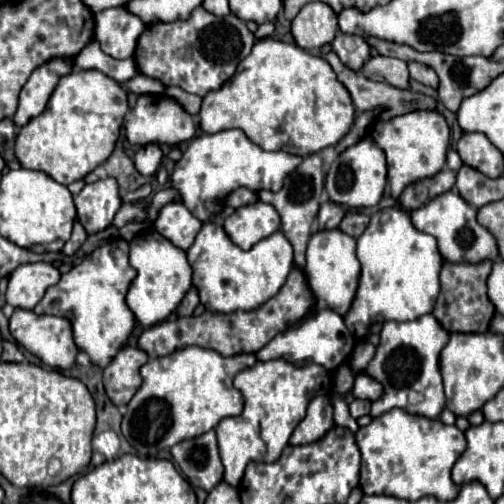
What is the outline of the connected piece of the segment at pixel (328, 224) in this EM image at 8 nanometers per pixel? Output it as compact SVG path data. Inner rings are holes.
M326 201L322 203L320 207L320 213L318 213L318 229L334 229L340 225L344 217L344 209L342 205L336 205L334 201Z

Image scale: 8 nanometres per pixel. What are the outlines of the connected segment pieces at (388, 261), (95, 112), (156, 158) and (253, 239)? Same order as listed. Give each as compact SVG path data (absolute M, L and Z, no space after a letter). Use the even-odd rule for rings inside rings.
M390 207L390 209L380 209L378 213L372 215L370 225L366 231L358 237L358 261L362 265L360 281L356 295L352 299L352 305L348 313L344 315L344 323L352 331L356 339L366 339L368 333L376 333L386 321L412 321L424 313L430 313L434 307L434 301L440 291L440 281L438 273L442 267L442 255L438 253L436 239L428 233L418 231L412 221L410 213L400 209L400 207Z
M94 69L72 71L60 79L44 113L20 127L16 159L22 167L44 171L62 185L84 179L114 151L126 111L128 97L120 83Z
M156 143L144 145L142 149L136 151L136 155L134 155L134 165L136 165L136 169L138 169L142 175L154 175L154 173L158 171L158 167L160 167L162 157L164 157L164 153L162 153L162 149L160 149Z
M264 201L244 205L224 219L224 231L240 249L252 249L258 241L280 229L280 215Z

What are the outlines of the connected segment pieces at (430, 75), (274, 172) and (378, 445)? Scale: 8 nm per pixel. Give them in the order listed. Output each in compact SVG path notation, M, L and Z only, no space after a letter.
M410 61L408 69L410 69L410 77L414 81L420 81L420 83L430 85L430 87L438 87L438 77L436 77L432 67L428 67L424 63L418 63L418 61Z
M226 129L214 135L198 135L194 137L186 151L182 153L182 159L176 163L174 173L170 175L172 185L178 189L182 203L202 221L210 221L220 209L222 199L226 193L248 187L252 191L268 189L278 191L284 183L284 177L300 165L302 157L292 155L286 151L264 151L258 145L254 145L242 129Z
M392 409L372 419L370 425L360 427L356 443L362 453L360 487L364 495L392 495L408 501L432 495L444 503L456 497L460 489L450 477L452 465L466 449L464 433L456 425Z

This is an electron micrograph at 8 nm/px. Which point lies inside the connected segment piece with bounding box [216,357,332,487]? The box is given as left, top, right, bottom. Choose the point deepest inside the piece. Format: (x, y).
(276, 393)

